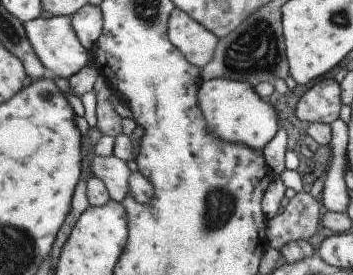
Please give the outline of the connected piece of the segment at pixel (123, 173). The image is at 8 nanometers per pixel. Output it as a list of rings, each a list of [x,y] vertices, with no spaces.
[[[114,155],[95,156],[92,170],[96,178],[104,179],[114,201],[124,202],[130,195],[130,176],[135,170],[130,164]]]

